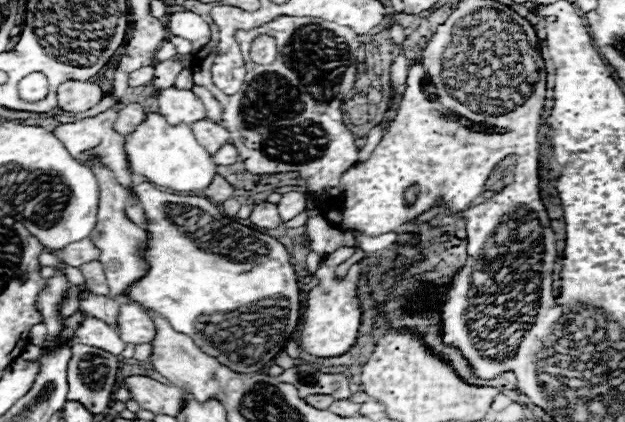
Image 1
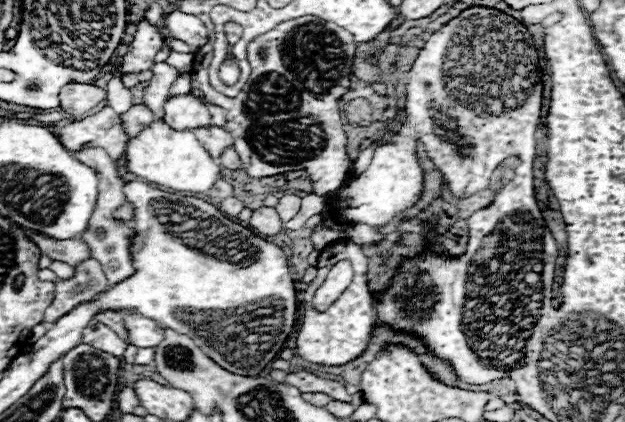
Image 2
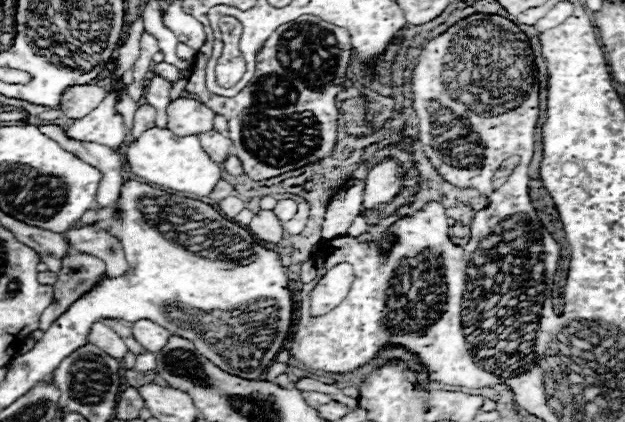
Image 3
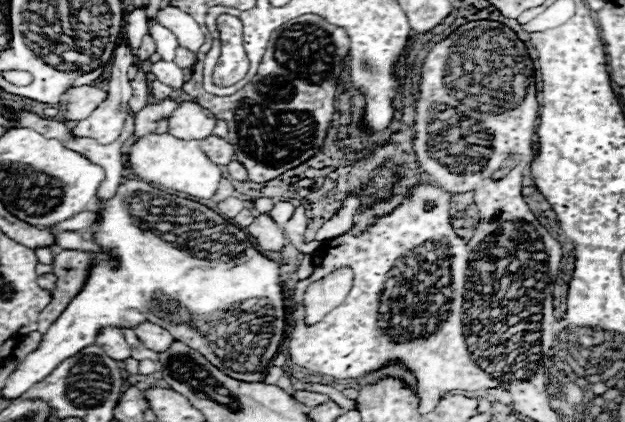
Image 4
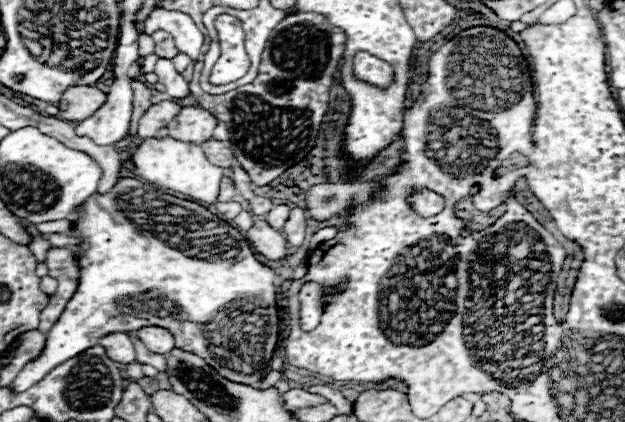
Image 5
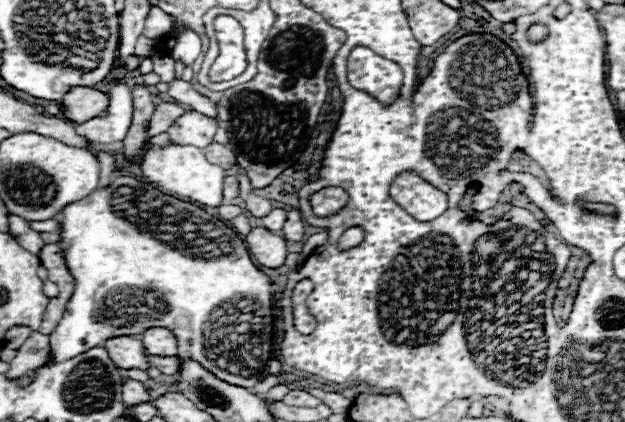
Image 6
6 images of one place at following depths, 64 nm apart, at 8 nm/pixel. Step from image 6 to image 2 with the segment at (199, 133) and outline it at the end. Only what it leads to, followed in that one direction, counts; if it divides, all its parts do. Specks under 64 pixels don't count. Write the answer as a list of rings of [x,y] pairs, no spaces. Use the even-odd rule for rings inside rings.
[[[170,94],[164,102],[164,120],[174,130],[192,130],[198,126],[210,126],[210,112],[206,104],[192,94]]]

